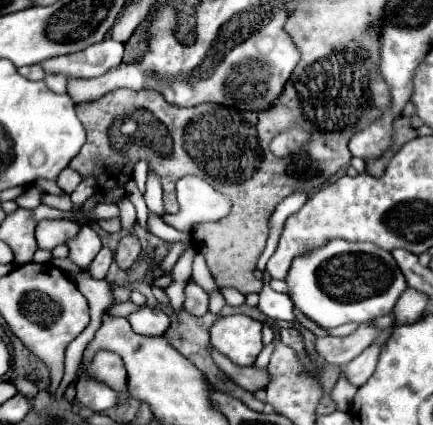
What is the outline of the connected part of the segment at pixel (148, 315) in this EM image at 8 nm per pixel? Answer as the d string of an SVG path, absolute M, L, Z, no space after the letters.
M148 306L132 312L128 316L128 322L132 330L142 336L162 336L164 330L170 328L170 316L166 316L162 310L154 310Z

